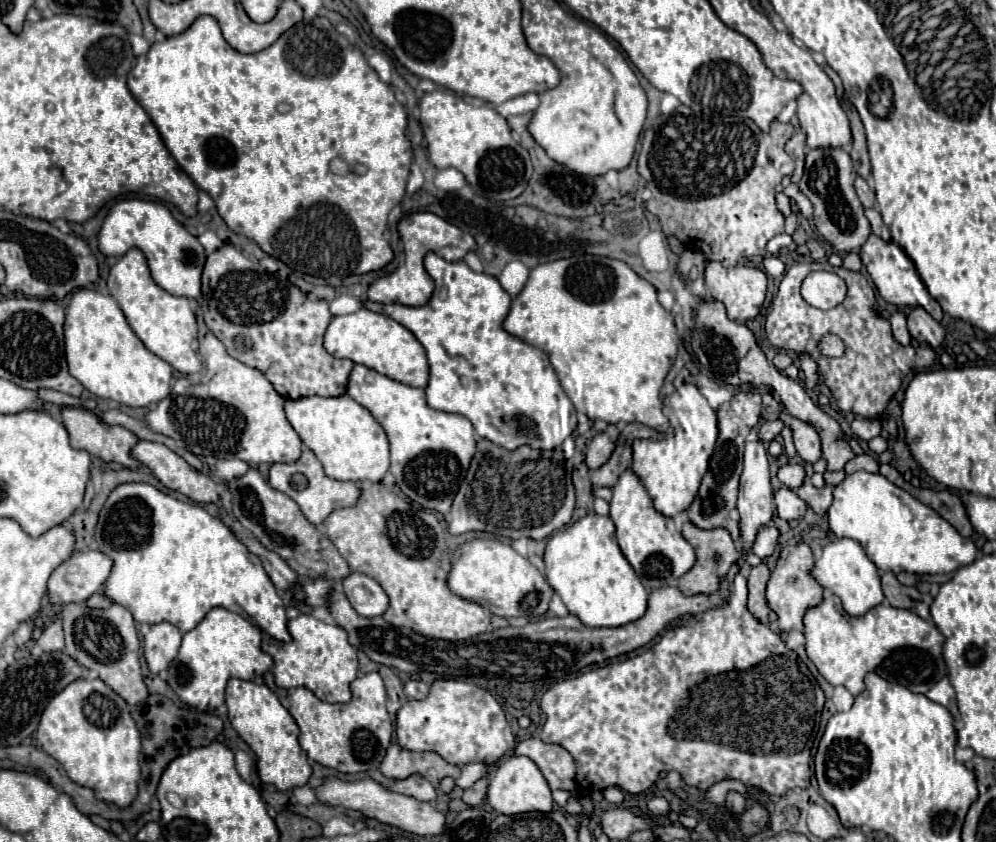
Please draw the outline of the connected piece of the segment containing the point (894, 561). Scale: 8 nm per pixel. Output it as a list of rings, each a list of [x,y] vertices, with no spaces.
[[[864,470],[848,474],[834,486],[834,500],[828,508],[828,526],[838,538],[860,542],[868,558],[880,570],[892,574],[948,574],[958,570],[958,566],[974,562],[978,556],[976,544],[970,538],[964,538],[948,520],[892,484],[886,476]]]

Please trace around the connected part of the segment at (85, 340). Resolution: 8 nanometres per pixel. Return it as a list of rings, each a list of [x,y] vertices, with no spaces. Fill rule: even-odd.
[[[80,288],[72,294],[66,308],[64,350],[70,374],[98,398],[142,408],[170,394],[172,366],[142,344],[110,294],[88,288]]]

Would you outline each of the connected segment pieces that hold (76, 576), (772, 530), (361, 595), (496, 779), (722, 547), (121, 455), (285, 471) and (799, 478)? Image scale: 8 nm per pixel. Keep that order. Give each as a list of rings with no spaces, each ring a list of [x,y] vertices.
[[[98,550],[74,554],[52,572],[48,580],[48,600],[52,604],[84,604],[104,586],[110,568],[110,558]]]
[[[764,526],[764,528],[760,528],[758,534],[756,534],[756,540],[754,540],[752,548],[750,548],[750,552],[758,554],[760,558],[770,556],[774,552],[774,548],[776,548],[778,536],[780,536],[780,532],[778,532],[776,526]]]
[[[350,572],[342,580],[342,586],[354,610],[366,618],[380,616],[388,608],[386,592],[382,590],[382,586],[362,572]]]
[[[510,756],[500,762],[498,772],[490,778],[488,786],[488,804],[498,812],[498,814],[522,814],[522,812],[550,812],[554,802],[552,802],[552,792],[538,770],[538,766],[526,758],[526,756]]]
[[[690,520],[684,522],[684,528],[682,528],[682,534],[684,538],[692,544],[692,548],[696,550],[696,564],[690,572],[686,572],[682,578],[680,578],[680,590],[686,594],[686,596],[692,596],[692,594],[714,594],[718,590],[718,580],[720,576],[724,576],[728,572],[728,568],[738,560],[738,550],[730,538],[730,532],[726,528],[714,528],[714,530],[702,530],[698,526],[694,526]]]
[[[62,408],[60,412],[62,416],[62,424],[70,436],[70,444],[74,448],[80,448],[80,450],[86,450],[90,452],[92,456],[98,456],[102,458],[104,462],[118,462],[126,468],[132,468],[132,470],[138,470],[142,468],[142,462],[138,462],[134,456],[132,456],[132,448],[140,442],[140,438],[126,430],[124,426],[112,426],[112,424],[106,424],[104,420],[100,420],[98,416],[94,416],[90,410],[86,408]]]
[[[304,448],[302,456],[292,464],[282,464],[282,462],[272,464],[272,468],[270,468],[270,486],[284,492],[292,500],[296,500],[298,506],[302,508],[302,512],[306,514],[306,518],[314,526],[320,526],[330,516],[330,512],[334,512],[336,508],[356,506],[356,502],[362,494],[362,488],[356,482],[340,482],[340,480],[334,480],[334,478],[326,476],[320,460],[308,448]]]
[[[790,462],[786,466],[780,466],[780,470],[778,470],[778,480],[786,488],[792,488],[792,490],[796,490],[804,482],[804,476],[806,476],[804,468],[800,464],[794,464],[794,462]]]

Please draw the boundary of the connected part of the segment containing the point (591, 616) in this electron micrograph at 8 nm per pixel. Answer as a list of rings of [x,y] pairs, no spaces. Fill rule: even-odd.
[[[586,514],[568,528],[554,532],[544,550],[546,580],[562,598],[568,612],[578,616],[584,626],[622,626],[638,620],[646,612],[646,590],[626,562],[614,536],[608,516]]]

